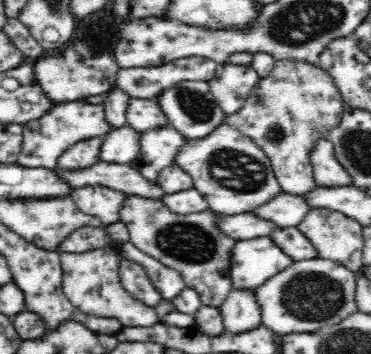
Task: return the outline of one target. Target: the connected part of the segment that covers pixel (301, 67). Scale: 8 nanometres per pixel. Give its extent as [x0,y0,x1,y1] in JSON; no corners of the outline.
[226,60,345,195]

